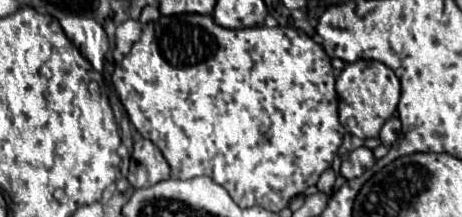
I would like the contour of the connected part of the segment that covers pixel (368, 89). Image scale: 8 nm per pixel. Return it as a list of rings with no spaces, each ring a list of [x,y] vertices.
[[[355,61],[345,65],[337,77],[337,95],[339,95],[339,121],[347,133],[361,139],[379,137],[383,123],[395,113],[401,91],[399,79],[395,73],[379,61]]]

